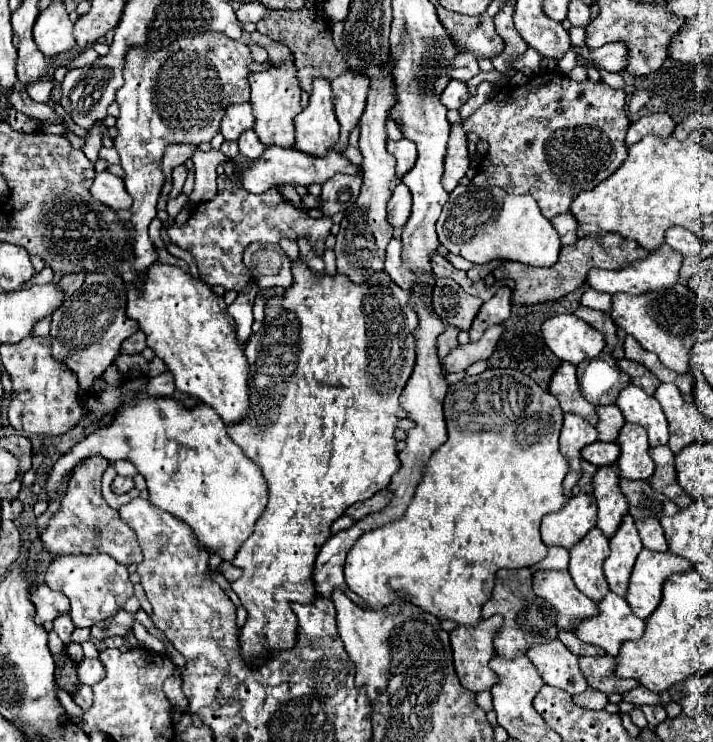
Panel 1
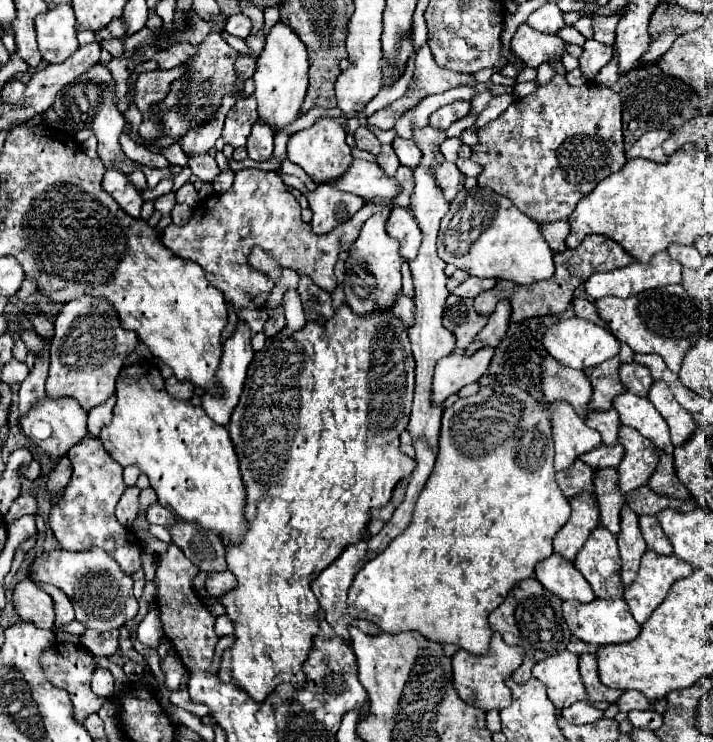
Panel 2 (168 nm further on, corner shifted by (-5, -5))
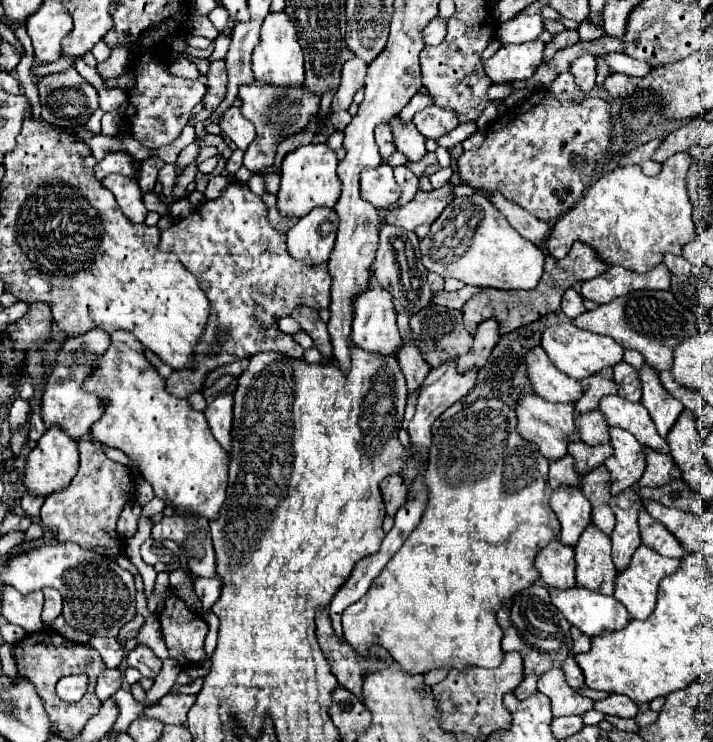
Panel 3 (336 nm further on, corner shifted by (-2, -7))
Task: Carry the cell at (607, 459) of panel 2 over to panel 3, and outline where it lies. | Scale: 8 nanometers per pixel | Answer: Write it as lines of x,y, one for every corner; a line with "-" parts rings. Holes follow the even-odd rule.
578,442
578,444
570,444
568,454
574,456
574,470
580,476
584,476
586,472
592,472
594,468
602,466
614,454
614,448
610,444
588,446
584,442

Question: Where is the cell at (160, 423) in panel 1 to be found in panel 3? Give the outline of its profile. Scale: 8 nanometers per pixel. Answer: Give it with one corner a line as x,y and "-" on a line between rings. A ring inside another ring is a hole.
118,330
112,334
112,346
86,382
90,392
102,394
106,398
106,412
92,426
92,436
110,448
120,448
138,466
146,482
152,484
154,494
170,504
176,514
196,514
206,516
208,520
216,520
226,500
228,452
218,446
218,440
212,436
202,412
194,410
188,400
170,396
166,392
164,378
158,376
156,368
144,358
142,350
144,346
130,332

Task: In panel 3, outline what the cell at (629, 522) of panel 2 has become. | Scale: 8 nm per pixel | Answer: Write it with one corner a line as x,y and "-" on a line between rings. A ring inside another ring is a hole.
628,488
610,500
610,508
616,516
616,528
612,532
612,560
618,572
624,572
632,560
632,554
642,544
638,534
638,512
642,502
634,492
638,488

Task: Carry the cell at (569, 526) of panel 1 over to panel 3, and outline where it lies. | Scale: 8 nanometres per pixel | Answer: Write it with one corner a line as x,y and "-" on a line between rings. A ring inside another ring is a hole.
558,488
552,494
552,510
562,524
560,542
576,546
590,524
590,502
580,488

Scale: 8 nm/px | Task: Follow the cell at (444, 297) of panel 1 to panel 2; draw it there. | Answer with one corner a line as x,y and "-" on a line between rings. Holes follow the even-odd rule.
453,294
447,298
443,310
443,326
455,334
457,348
465,350
485,324
487,318
475,312
473,300
465,300

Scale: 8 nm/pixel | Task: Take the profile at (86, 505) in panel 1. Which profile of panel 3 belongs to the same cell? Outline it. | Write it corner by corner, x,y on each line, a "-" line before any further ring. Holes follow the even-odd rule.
80,440
80,468
72,482
46,498
42,506
42,522
48,530
56,532
58,542
76,542
84,550
102,548
108,556
124,554
124,538
116,532
118,516
124,504
132,498
130,486
134,486
130,468
112,462
92,440

